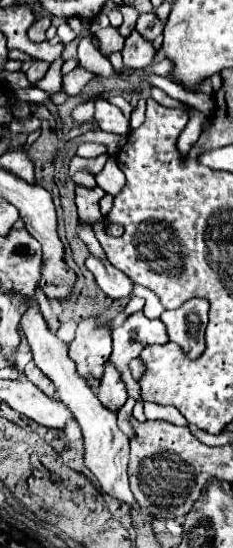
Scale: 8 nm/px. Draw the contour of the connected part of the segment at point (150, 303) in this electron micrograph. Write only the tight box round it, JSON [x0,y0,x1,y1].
[136,286,164,319]

